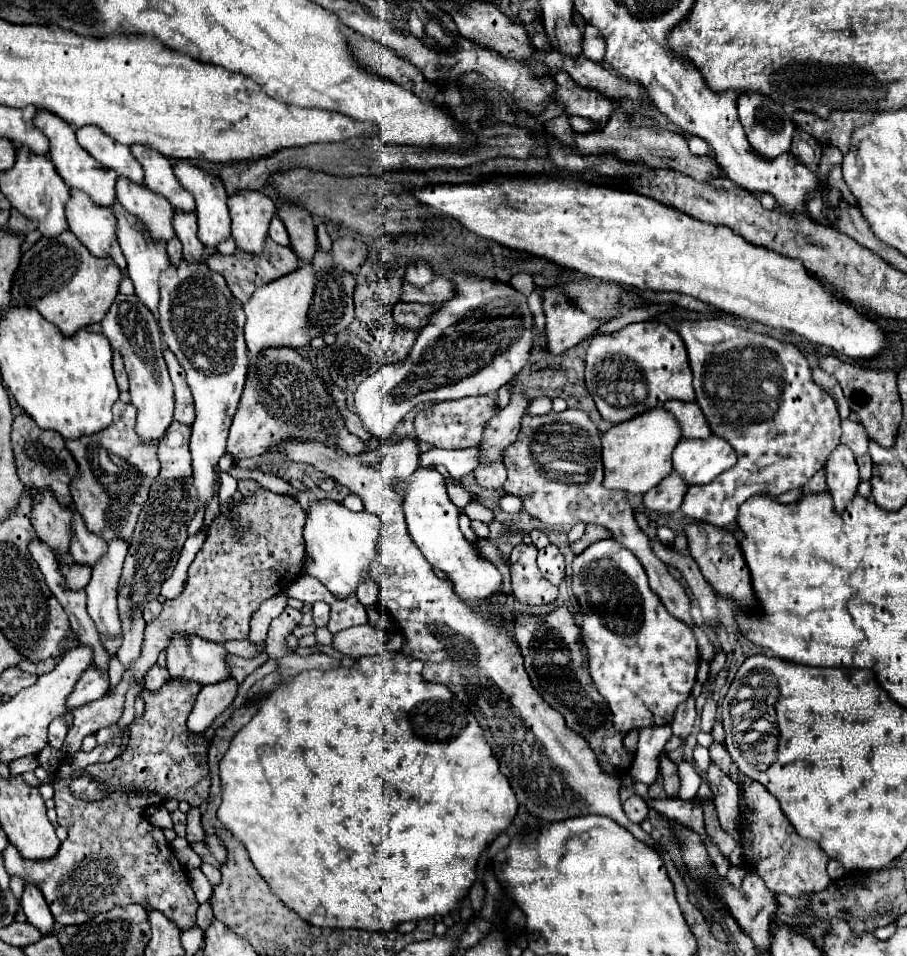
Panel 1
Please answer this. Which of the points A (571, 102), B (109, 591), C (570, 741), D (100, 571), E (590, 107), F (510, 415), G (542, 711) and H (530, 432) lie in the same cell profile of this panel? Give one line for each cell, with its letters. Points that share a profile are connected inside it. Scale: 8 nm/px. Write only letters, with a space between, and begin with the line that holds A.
A E
B D
C G
F
H

